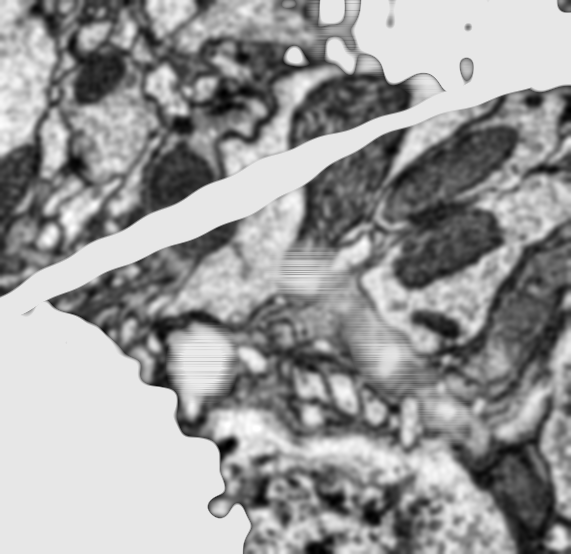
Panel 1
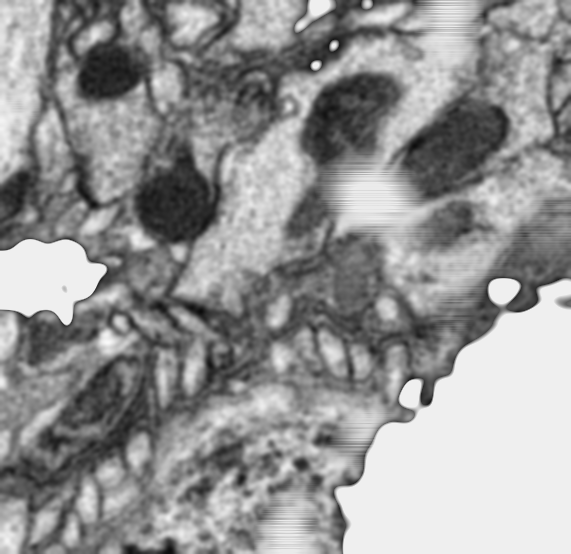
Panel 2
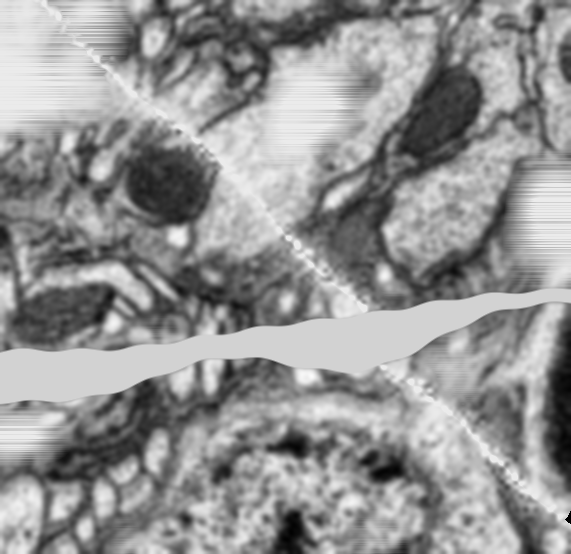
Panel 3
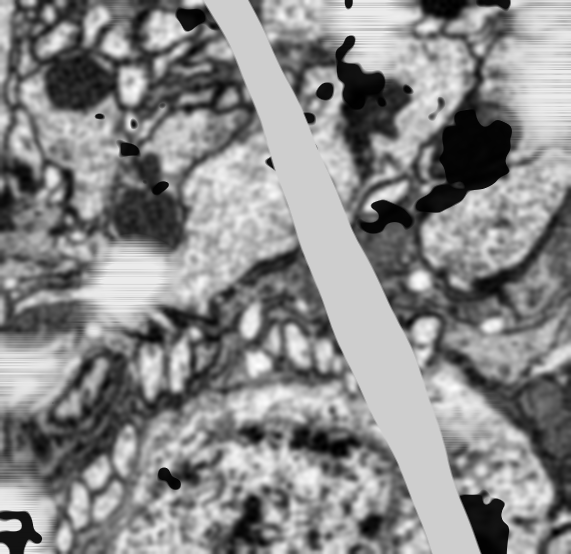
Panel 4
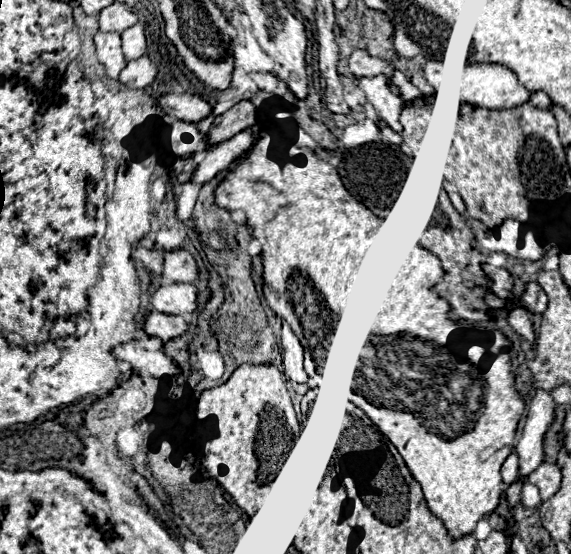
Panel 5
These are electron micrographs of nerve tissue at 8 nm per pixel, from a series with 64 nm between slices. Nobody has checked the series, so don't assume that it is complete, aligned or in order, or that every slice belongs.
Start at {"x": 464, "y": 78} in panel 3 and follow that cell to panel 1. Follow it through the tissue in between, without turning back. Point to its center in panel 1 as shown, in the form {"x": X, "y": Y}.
{"x": 494, "y": 152}

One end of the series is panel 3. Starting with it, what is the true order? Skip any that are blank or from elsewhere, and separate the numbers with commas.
3, 4, 2, 5, 1

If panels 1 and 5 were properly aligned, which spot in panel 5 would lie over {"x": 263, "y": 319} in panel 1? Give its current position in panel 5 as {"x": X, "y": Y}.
{"x": 222, "y": 227}

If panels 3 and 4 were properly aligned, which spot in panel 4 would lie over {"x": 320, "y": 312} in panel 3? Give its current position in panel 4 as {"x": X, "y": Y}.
{"x": 275, "y": 336}

